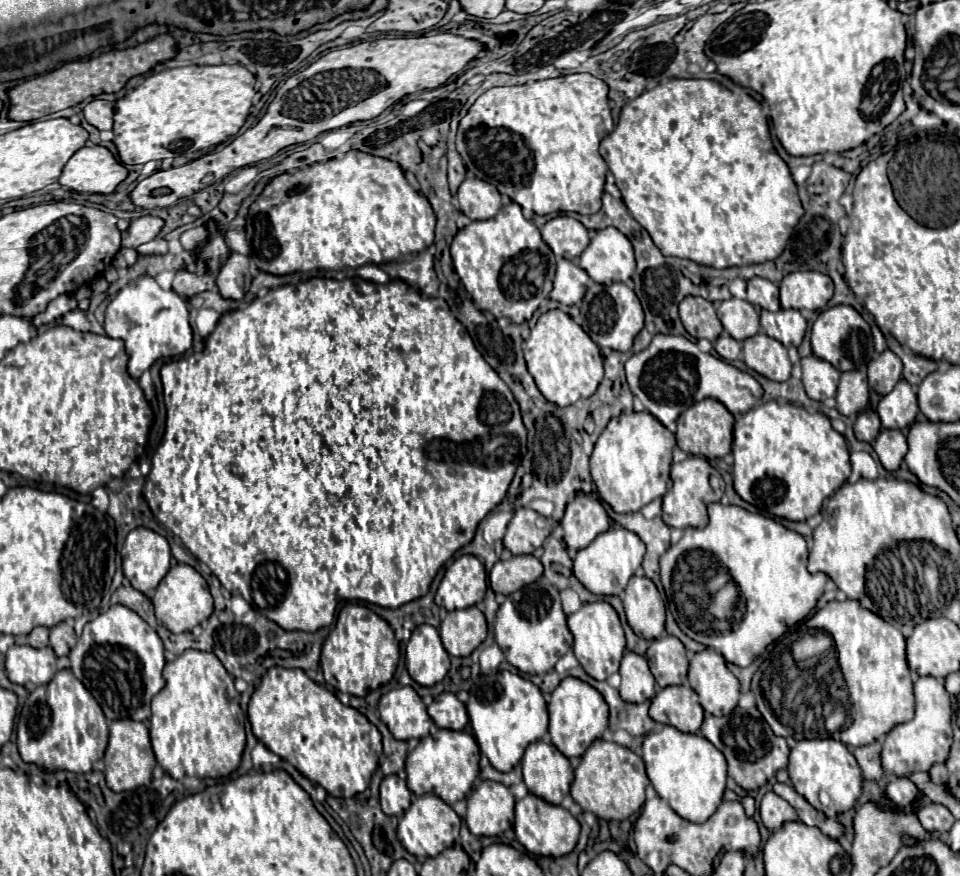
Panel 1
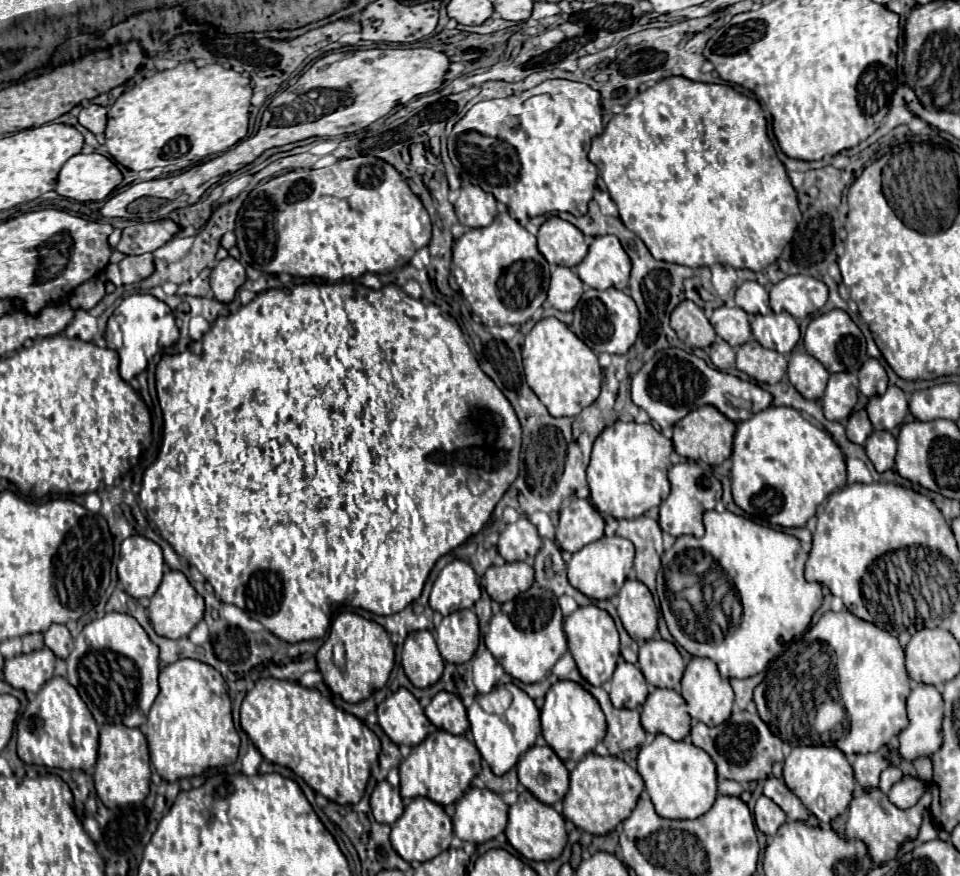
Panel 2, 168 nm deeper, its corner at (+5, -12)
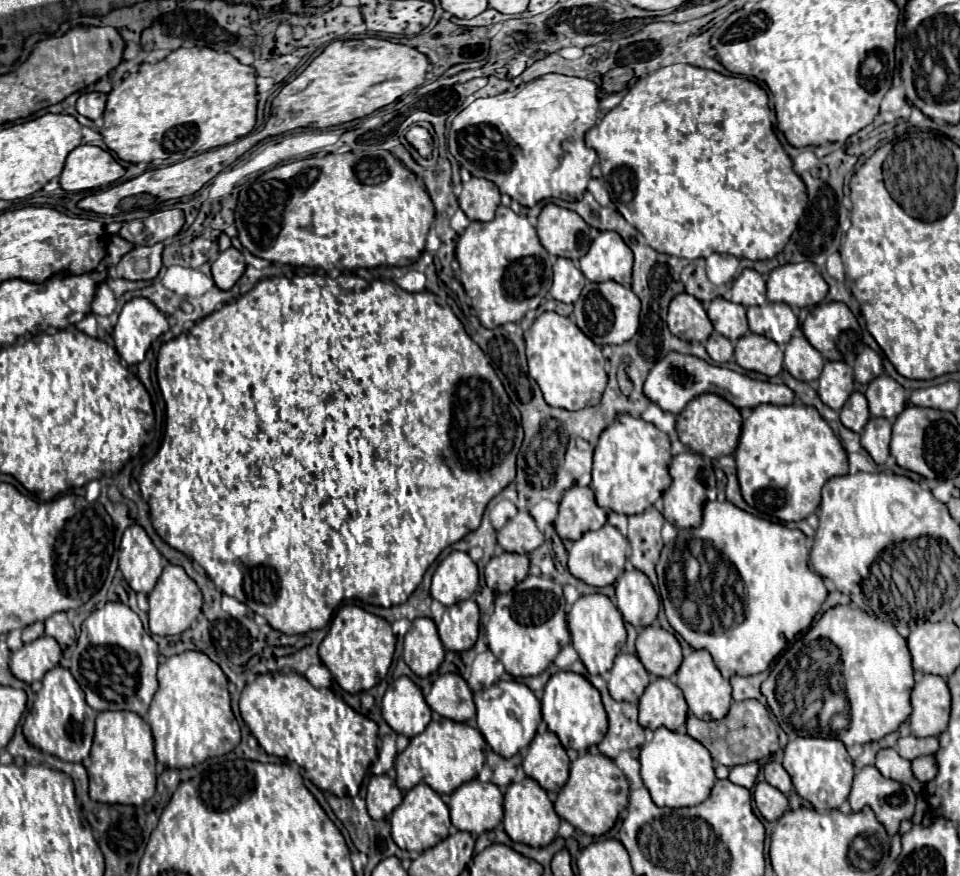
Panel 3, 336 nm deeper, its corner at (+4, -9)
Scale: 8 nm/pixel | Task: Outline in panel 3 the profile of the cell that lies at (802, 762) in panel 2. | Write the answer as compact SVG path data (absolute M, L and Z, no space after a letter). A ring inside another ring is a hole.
M796 737L794 741L786 745L782 765L794 783L794 791L806 801L810 801L816 811L838 809L850 795L850 787L854 779L854 765L844 743L838 739ZM822 785L824 785L824 795L822 795Z

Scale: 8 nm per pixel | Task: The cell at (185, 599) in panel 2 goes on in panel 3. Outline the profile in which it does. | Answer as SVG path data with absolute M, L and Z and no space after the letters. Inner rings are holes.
M168 563L164 567L164 571L162 571L158 583L156 583L156 587L148 595L148 601L150 601L150 611L148 611L148 621L150 621L148 627L150 627L150 631L156 633L156 635L180 635L200 615L200 609L202 609L202 591L186 575L186 571L180 565Z

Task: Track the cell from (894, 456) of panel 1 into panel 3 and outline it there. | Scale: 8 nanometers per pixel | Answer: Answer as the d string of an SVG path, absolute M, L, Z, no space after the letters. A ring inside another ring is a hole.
M872 417L864 427L860 443L870 453L870 457L878 465L882 465L882 463L886 463L886 459L890 455L890 451L888 451L890 437L892 437L892 421Z

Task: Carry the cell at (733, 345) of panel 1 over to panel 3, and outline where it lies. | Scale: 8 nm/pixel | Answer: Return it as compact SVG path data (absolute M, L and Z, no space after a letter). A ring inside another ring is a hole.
M716 331L706 339L704 347L706 347L708 355L716 363L726 363L726 361L732 361L732 357L734 357L734 345L732 345L732 341L726 339L724 335L716 333Z

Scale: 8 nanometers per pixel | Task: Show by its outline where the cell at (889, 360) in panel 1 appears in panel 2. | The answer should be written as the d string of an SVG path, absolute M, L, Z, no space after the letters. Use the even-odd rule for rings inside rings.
M869 358L859 370L859 390L865 396L875 396L887 390L887 372L879 360Z

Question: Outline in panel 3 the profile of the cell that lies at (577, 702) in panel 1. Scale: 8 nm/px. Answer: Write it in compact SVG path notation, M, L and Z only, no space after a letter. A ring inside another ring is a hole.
M558 671L546 683L542 697L542 717L548 729L558 735L564 749L574 751L598 745L608 729L608 719L598 689L594 689L590 681L586 681L582 675L572 671Z

